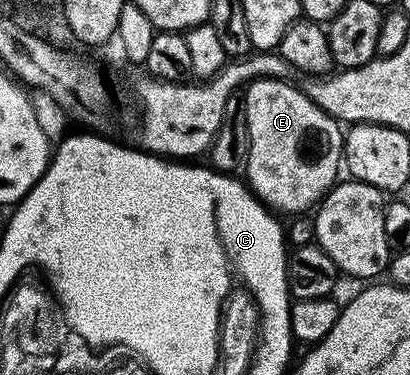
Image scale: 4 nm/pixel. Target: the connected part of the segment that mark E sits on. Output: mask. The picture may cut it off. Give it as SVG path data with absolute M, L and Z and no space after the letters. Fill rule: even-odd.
M257 78L243 90L245 115L249 129L249 154L243 167L249 189L258 203L264 204L278 215L297 216L308 206L314 207L333 189L338 181L338 170L343 160L343 130L337 119L323 112L306 96L304 89L293 87L294 83L279 78Z

